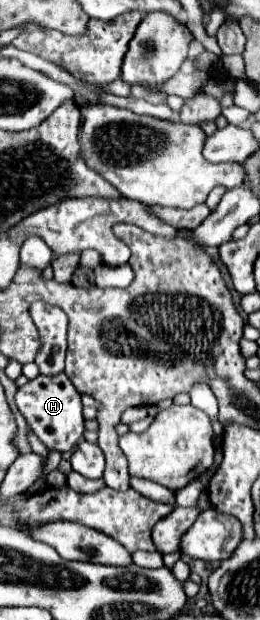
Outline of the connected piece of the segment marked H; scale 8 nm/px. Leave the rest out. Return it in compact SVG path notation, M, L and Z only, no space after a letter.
M60 373L54 377L38 375L36 379L28 381L24 387L18 389L16 405L18 405L20 413L24 415L26 423L34 429L34 433L40 437L40 441L48 449L56 449L60 453L72 451L84 435L84 417L82 417L80 393L74 389L74 385L66 377L66 373Z

